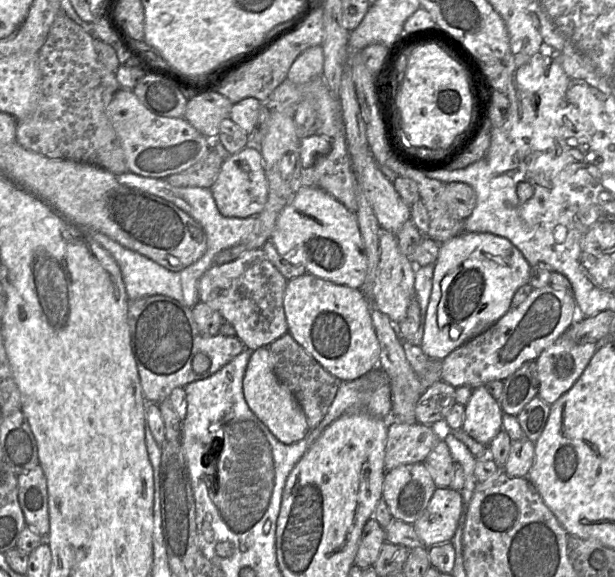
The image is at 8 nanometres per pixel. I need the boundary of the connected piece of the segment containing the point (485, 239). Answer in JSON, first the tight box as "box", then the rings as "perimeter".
{"box":[420,232,530,360],"perimeter":[[[463,232],[440,244],[420,344],[423,352],[430,359],[443,360],[453,350],[492,326],[511,309],[512,298],[517,289],[529,283],[530,267],[520,250],[507,238],[491,233]]]}

